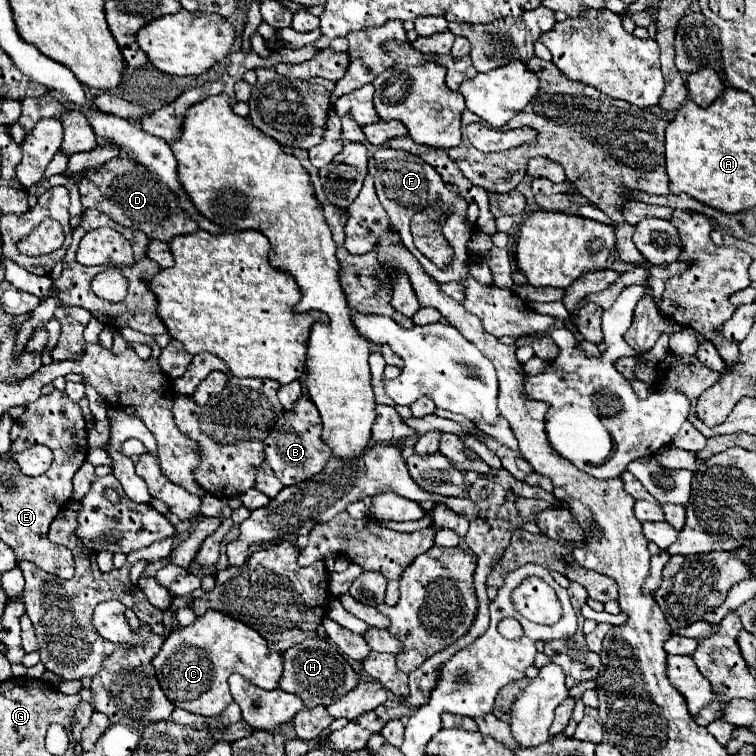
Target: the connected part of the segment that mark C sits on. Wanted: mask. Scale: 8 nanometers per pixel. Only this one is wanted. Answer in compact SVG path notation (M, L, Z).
M207 611L193 625L173 629L161 651L153 657L153 665L167 699L195 715L219 715L227 709L233 701L227 679L233 673L243 675L261 689L277 689L283 675L283 657L271 653L257 631L219 611Z

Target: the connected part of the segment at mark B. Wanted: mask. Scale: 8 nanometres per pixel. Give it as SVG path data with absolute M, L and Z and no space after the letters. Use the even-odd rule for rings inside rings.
M301 395L291 411L283 411L271 433L267 435L265 443L265 459L275 471L277 479L283 485L297 485L301 481L311 479L317 475L325 463L331 459L331 449L321 441L321 417L319 411L315 409L315 403Z

